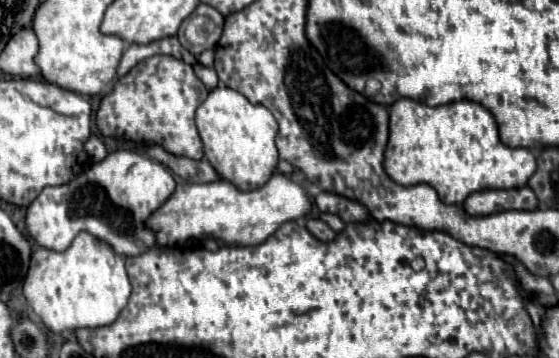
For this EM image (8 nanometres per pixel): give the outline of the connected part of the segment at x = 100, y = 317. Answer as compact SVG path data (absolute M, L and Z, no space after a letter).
M81 232L65 252L53 252L47 248L33 252L23 294L29 308L51 332L75 332L79 328L113 324L129 300L131 284L123 258L115 254L109 244Z

